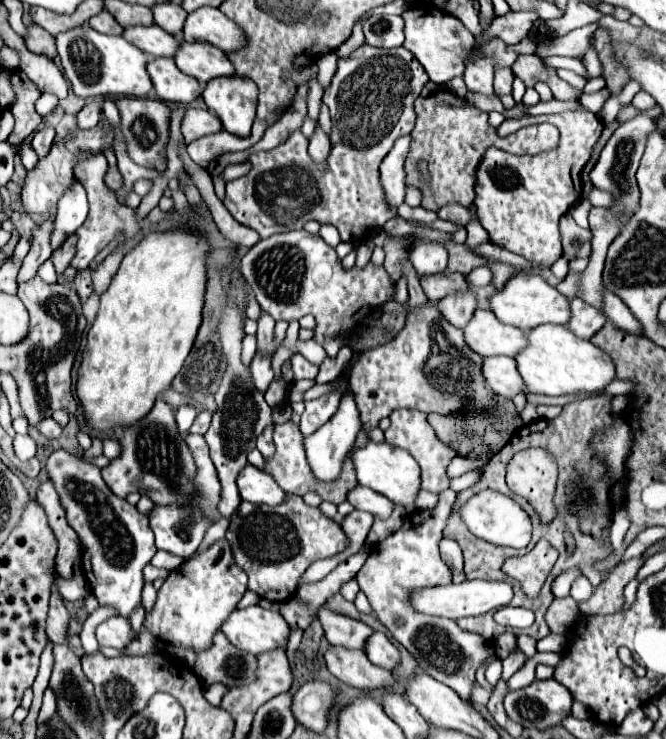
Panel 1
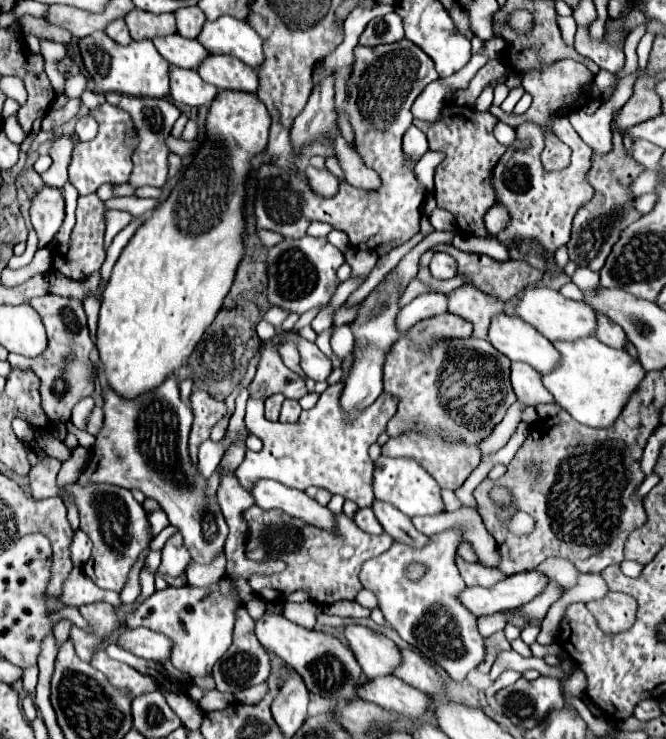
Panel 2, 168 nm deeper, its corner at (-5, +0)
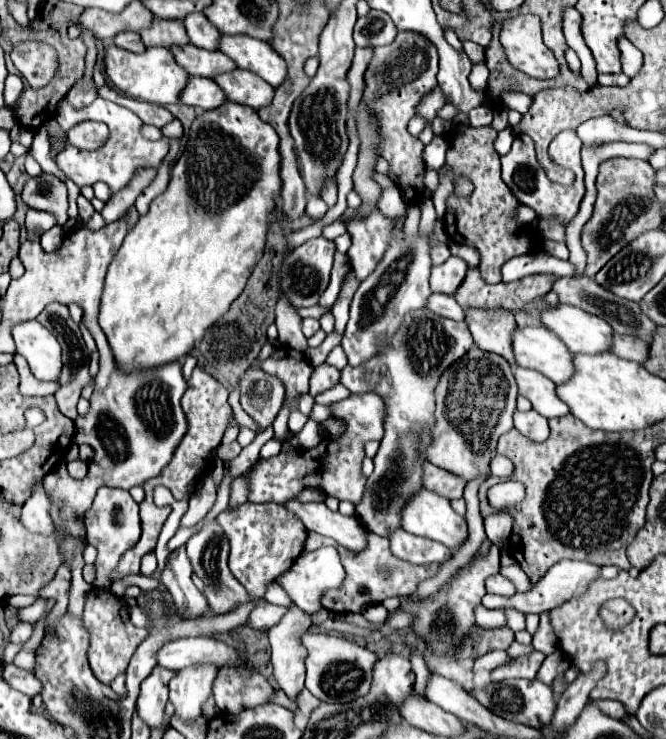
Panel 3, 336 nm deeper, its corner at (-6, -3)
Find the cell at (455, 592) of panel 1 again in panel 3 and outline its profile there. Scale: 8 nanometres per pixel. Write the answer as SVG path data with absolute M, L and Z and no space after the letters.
M563 559L559 563L555 563L547 575L537 583L533 585L533 589L529 593L517 593L513 595L511 599L507 597L499 597L499 595L485 595L483 597L483 605L487 609L503 609L503 607L515 607L519 609L521 613L545 613L545 611L551 611L553 607L559 607L561 603L577 597L577 595L583 595L587 589L589 589L589 583L593 583L593 579L599 579L599 571L601 567L595 565L595 563L585 563L585 561L569 561L569 559Z

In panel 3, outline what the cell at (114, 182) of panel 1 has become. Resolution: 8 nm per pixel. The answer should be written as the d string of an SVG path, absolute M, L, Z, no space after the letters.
M97 97L91 105L85 105L81 109L75 109L69 105L67 99L61 99L61 103L57 103L57 111L55 111L55 119L63 130L68 130L85 119L91 121L103 121L109 129L111 135L107 139L107 143L103 147L99 147L97 151L79 151L75 147L67 147L63 153L57 155L57 165L67 173L67 177L71 181L75 181L79 187L83 185L93 185L95 181L105 181L111 189L111 193L117 193L119 189L127 187L129 181L135 177L137 169L157 169L165 157L165 153L169 151L169 141L167 139L159 139L159 141L149 141L141 135L139 131L139 117L135 113L131 113L129 109L109 103L101 97Z

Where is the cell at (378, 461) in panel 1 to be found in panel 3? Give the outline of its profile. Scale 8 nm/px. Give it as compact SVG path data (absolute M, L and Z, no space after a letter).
M421 489L401 515L405 531L439 541L449 549L461 547L469 537L465 517L457 515L445 497L429 489Z

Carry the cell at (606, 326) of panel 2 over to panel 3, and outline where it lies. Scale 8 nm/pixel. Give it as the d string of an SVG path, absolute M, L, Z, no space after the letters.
M615 333L613 337L613 347L611 353L629 359L629 361L637 361L641 365L645 365L645 359L649 359L649 343L641 343L641 339L633 339L633 335L623 335L619 337Z

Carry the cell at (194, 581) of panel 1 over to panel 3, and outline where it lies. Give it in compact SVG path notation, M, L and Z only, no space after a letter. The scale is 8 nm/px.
M211 665L205 667L187 667L177 671L169 681L169 701L175 707L175 715L189 723L203 715L203 703L211 695L213 679L217 669Z

